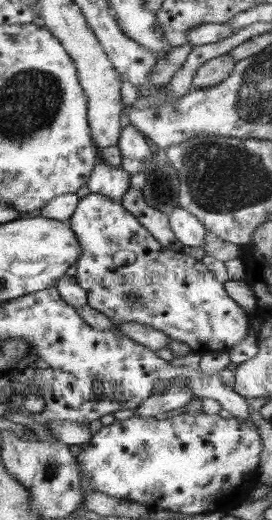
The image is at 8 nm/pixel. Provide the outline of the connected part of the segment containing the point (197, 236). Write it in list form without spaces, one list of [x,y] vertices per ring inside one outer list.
[[[178,206],[169,213],[169,224],[185,250],[189,247],[202,247],[207,229],[195,215]]]

